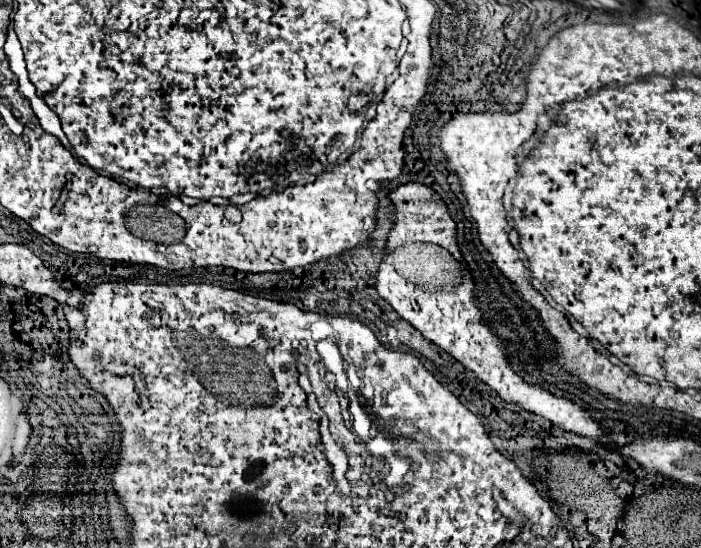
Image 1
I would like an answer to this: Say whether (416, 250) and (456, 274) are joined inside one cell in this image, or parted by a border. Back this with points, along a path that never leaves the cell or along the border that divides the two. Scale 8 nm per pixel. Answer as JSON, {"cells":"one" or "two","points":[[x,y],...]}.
{"cells":"one","points":[[416,257],[449,276]]}

